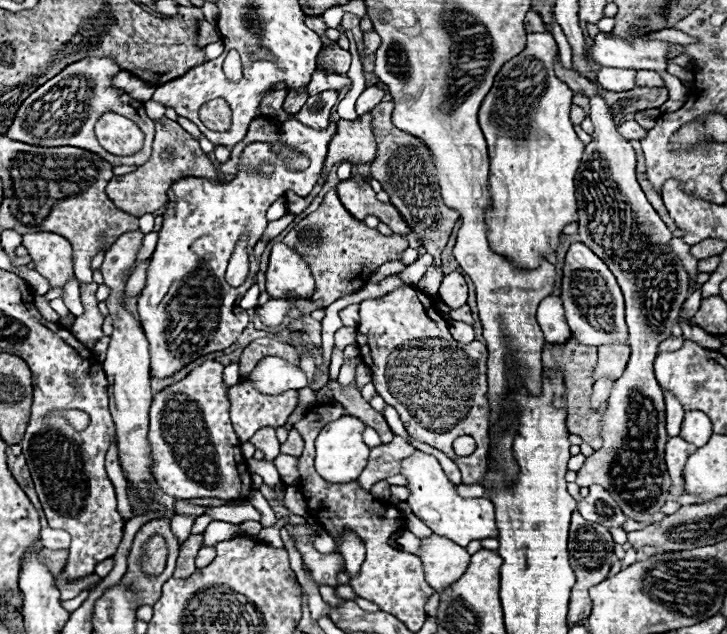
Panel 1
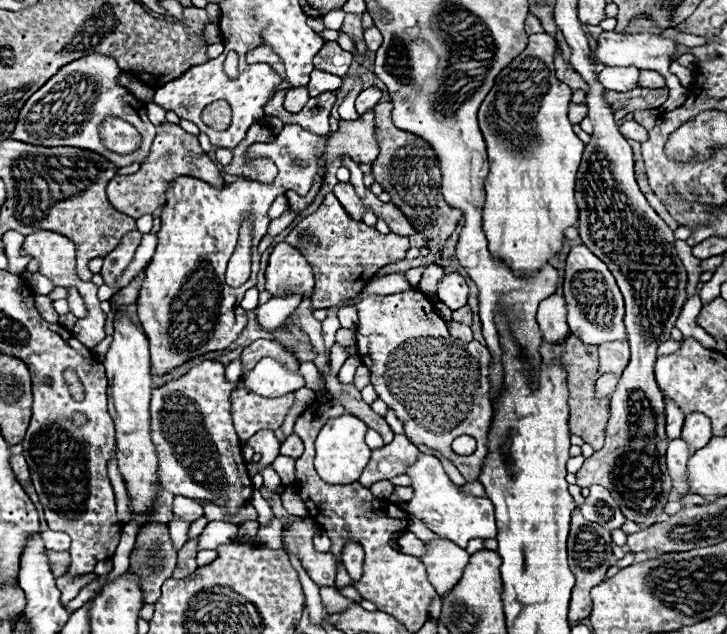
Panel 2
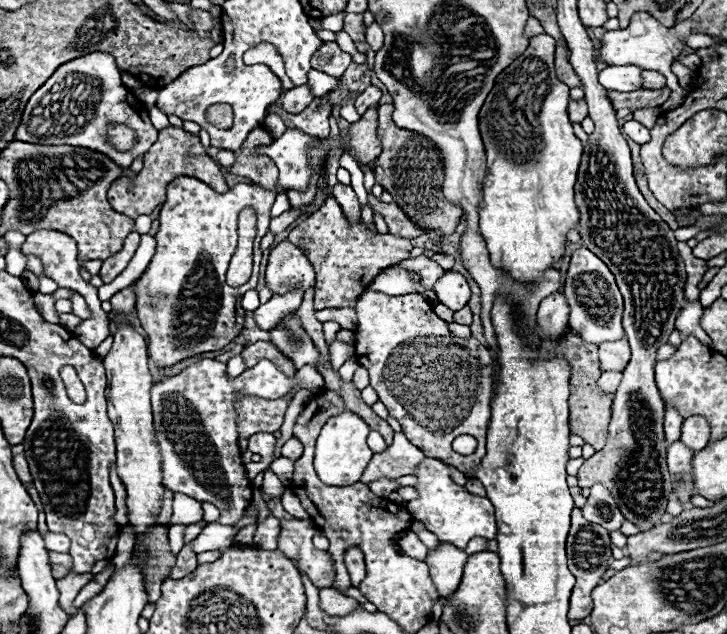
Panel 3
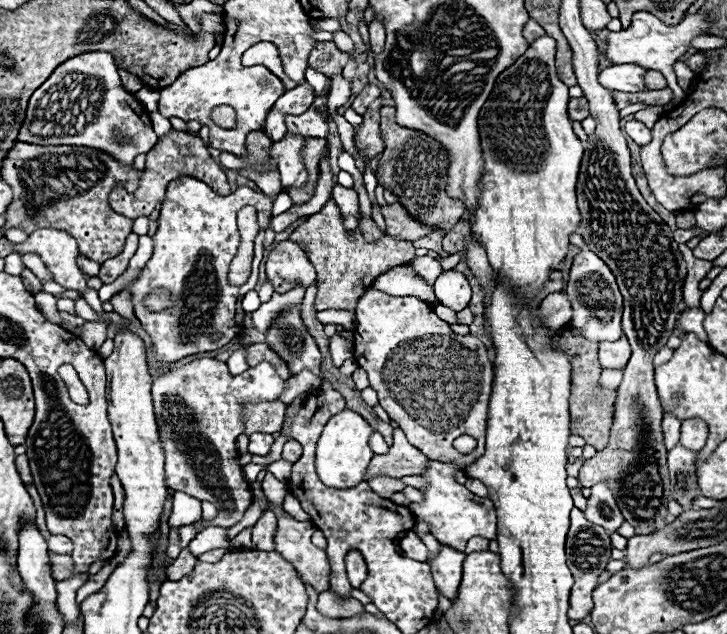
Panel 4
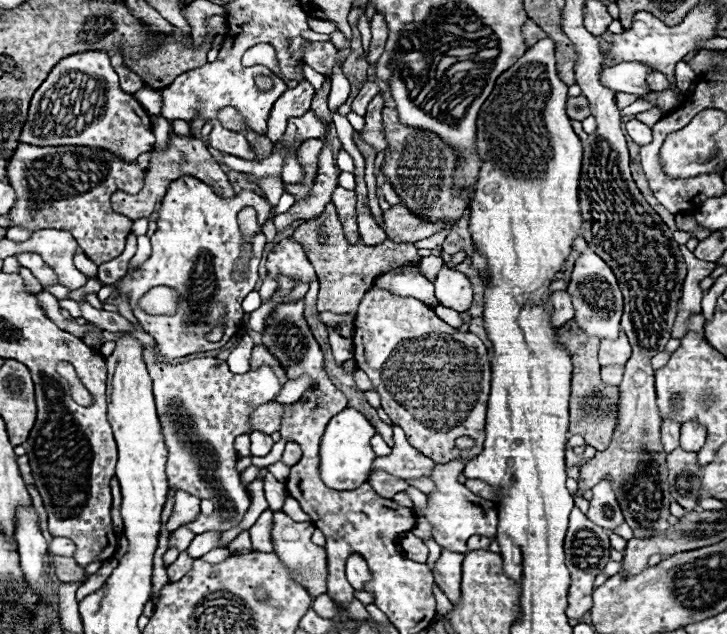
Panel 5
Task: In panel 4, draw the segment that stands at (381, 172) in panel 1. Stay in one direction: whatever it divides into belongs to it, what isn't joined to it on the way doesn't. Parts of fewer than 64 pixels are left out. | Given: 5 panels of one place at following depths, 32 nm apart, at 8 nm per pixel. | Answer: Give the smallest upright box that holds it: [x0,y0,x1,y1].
[376,106,464,232]

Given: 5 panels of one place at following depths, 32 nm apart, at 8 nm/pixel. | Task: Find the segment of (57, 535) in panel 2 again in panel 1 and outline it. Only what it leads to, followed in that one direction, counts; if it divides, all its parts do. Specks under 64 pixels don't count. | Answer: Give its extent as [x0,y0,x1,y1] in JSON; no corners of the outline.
[40,528,70,550]

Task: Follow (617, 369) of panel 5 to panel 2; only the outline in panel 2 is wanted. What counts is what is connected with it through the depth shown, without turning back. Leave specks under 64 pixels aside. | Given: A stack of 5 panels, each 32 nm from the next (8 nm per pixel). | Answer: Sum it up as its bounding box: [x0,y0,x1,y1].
[596,374,620,398]

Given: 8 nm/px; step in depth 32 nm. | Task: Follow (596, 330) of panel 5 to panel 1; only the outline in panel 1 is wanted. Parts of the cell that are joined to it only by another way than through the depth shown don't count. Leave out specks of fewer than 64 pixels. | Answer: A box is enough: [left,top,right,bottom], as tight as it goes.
[562,242,628,346]

